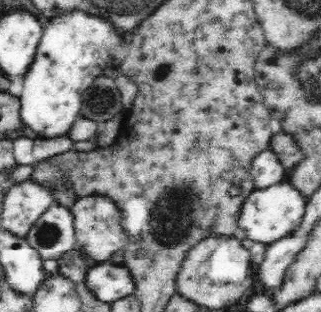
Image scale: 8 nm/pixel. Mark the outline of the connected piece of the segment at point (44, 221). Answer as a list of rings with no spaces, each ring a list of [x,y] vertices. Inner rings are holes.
[[[54,203],[32,225],[25,240],[43,260],[59,260],[67,251],[77,248],[73,225],[71,210]]]

